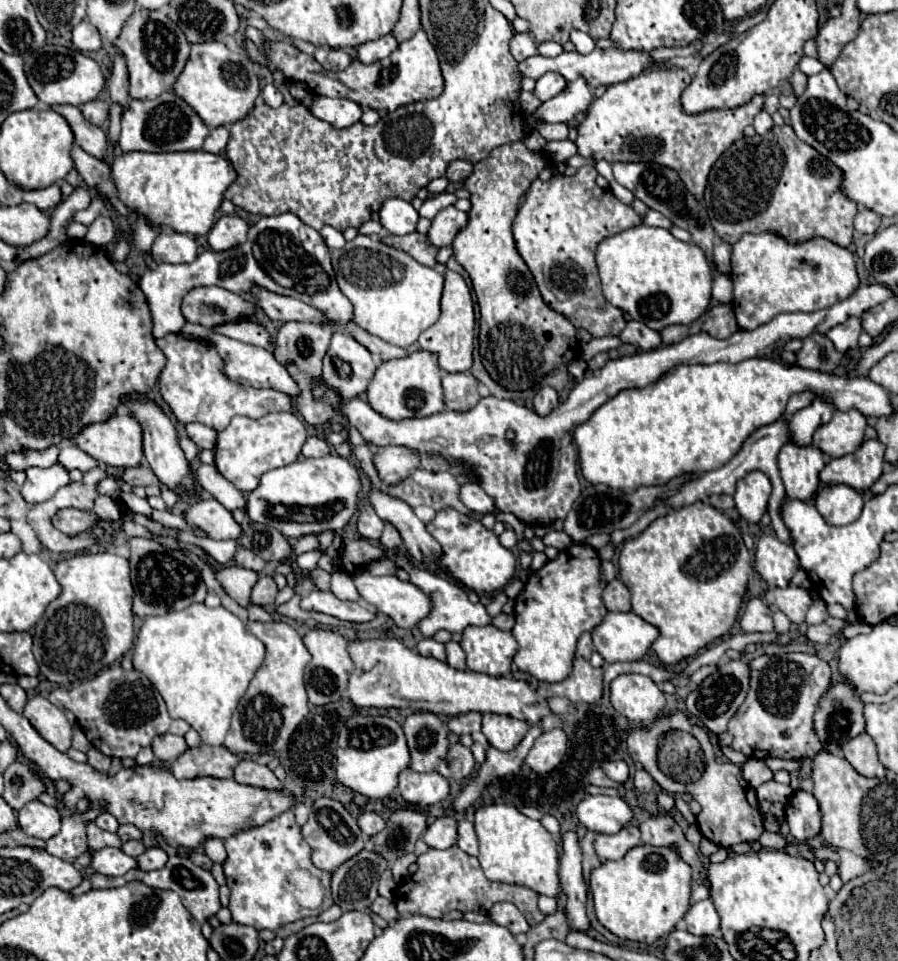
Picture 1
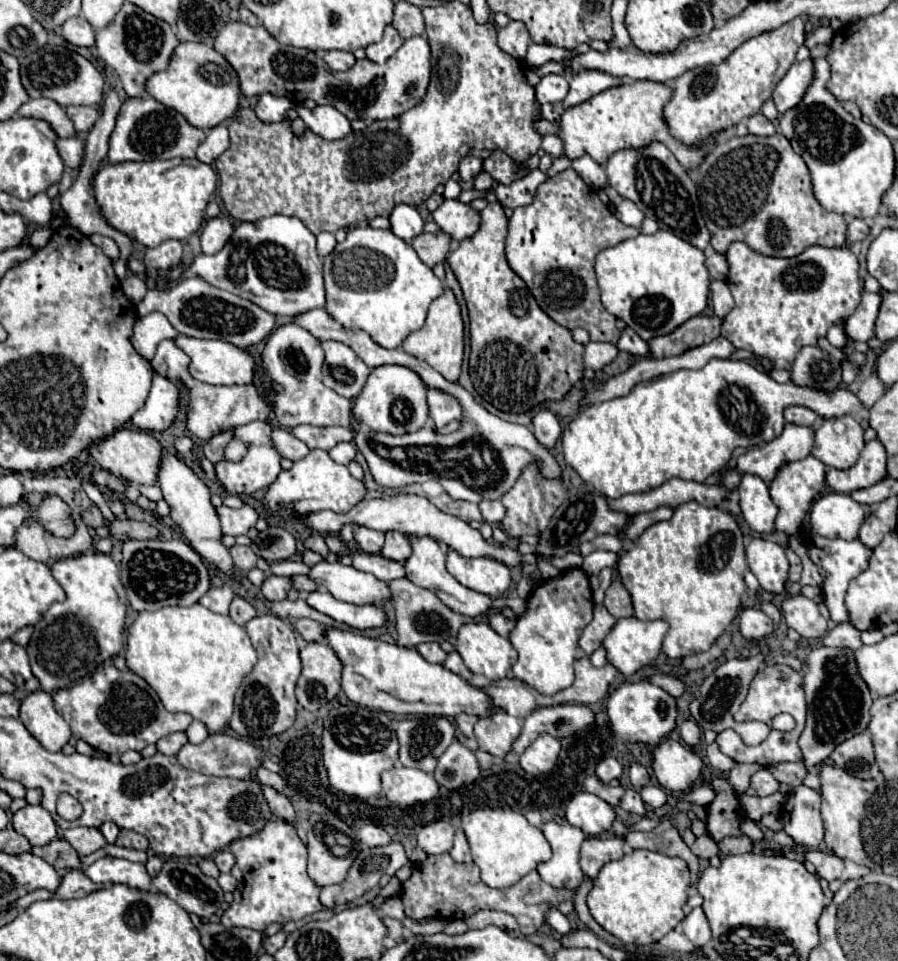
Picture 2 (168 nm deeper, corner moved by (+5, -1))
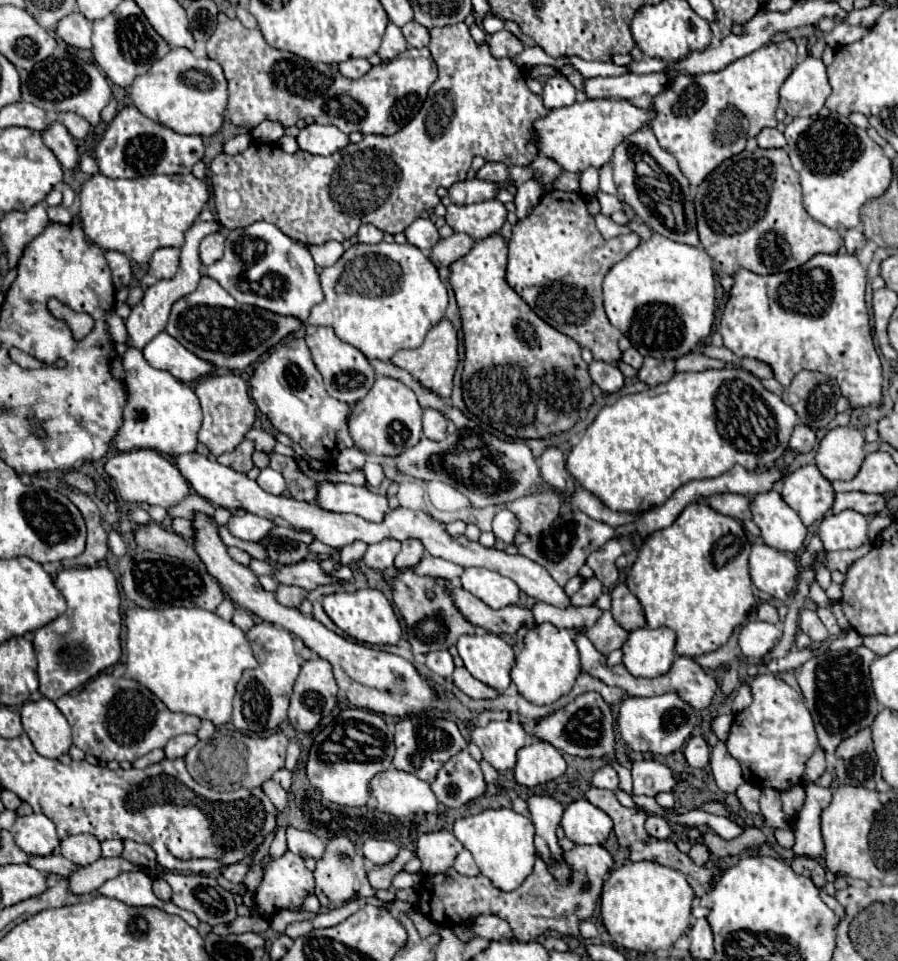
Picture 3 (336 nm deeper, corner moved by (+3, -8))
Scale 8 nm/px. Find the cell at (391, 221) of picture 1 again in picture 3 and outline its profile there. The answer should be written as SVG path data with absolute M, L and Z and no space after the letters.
M418 218L414 220L408 228L406 228L406 238L412 246L420 248L420 250L432 250L432 246L440 240L440 234L438 234L438 228L426 218Z

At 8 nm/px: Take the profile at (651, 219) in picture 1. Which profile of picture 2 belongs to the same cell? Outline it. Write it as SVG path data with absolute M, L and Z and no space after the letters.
M624 199L624 201L616 207L614 213L616 213L616 217L618 217L622 223L632 225L632 227L636 227L636 229L640 229L642 223L644 223L644 211L638 211L636 203L630 203L628 199Z

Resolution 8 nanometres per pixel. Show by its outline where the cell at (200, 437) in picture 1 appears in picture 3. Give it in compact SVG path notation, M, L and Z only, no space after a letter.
M256 428L250 430L246 434L246 438L250 438L253 441L255 450L257 451L271 452L276 444L276 440L272 434L268 434L264 430L256 430Z

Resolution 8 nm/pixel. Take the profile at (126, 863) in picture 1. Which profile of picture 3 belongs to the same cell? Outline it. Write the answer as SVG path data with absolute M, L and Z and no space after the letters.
M122 872L116 878L102 884L98 892L104 894L104 896L122 900L128 906L156 906L160 910L166 910L168 914L182 916L194 928L200 922L192 912L180 910L172 902L160 902L152 892L152 880L144 872Z

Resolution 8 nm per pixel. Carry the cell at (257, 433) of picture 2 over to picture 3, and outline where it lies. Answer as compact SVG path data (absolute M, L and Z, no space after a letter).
M264 468L264 470L260 472L258 484L260 484L268 494L276 494L276 496L284 494L284 490L286 490L286 482L284 482L282 474L276 472L276 470L272 470L272 468Z

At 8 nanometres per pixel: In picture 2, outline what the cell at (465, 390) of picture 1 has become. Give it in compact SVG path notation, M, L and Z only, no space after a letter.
M428 389L428 407L436 427L444 427L450 421L462 419L462 405L452 395L446 395L446 391Z

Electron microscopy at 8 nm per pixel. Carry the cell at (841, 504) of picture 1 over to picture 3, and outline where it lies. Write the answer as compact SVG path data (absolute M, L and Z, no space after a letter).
M852 510L826 516L820 522L818 534L824 542L824 550L854 550L866 542L868 520Z

